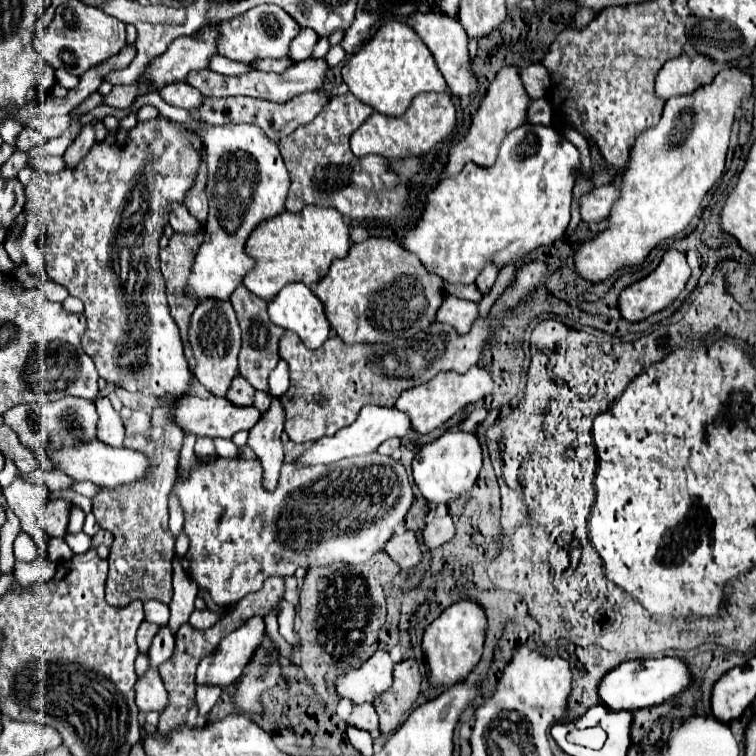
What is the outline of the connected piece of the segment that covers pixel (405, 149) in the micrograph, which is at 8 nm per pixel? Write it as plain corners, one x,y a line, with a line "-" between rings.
420,93
410,103
402,117
388,117
382,113
372,113
350,137
350,151
358,157
362,155
382,155
386,159
404,159
422,155
436,143
446,139
456,127
456,109
452,105
450,93

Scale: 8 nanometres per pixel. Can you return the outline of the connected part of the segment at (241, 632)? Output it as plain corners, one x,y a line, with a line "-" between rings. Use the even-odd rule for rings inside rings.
252,617
246,625
238,627
230,635
226,635
214,653
200,661
196,671
196,685
212,685
212,687
228,687
242,675
242,669
250,663
254,649
262,643
264,637
264,619

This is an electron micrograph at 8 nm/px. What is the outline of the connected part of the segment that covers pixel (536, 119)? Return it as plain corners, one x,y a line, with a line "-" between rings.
544,97
538,99
538,101
530,101
530,105
528,105
528,117
526,117
528,123
550,125
550,121
552,121
552,107
546,101
548,99
544,99

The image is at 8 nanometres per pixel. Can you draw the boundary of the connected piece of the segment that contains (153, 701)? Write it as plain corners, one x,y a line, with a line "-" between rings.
148,669
136,681
136,705
138,705
138,709
142,713
162,711
166,707
166,703
168,703
168,695
166,695
162,681
150,679
150,669

